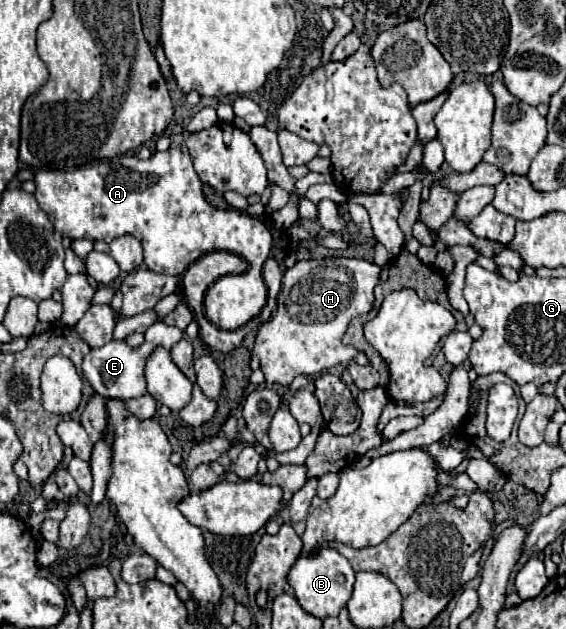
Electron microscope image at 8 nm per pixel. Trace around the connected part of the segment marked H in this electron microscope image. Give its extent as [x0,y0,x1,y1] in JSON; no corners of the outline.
[253,257,381,387]

